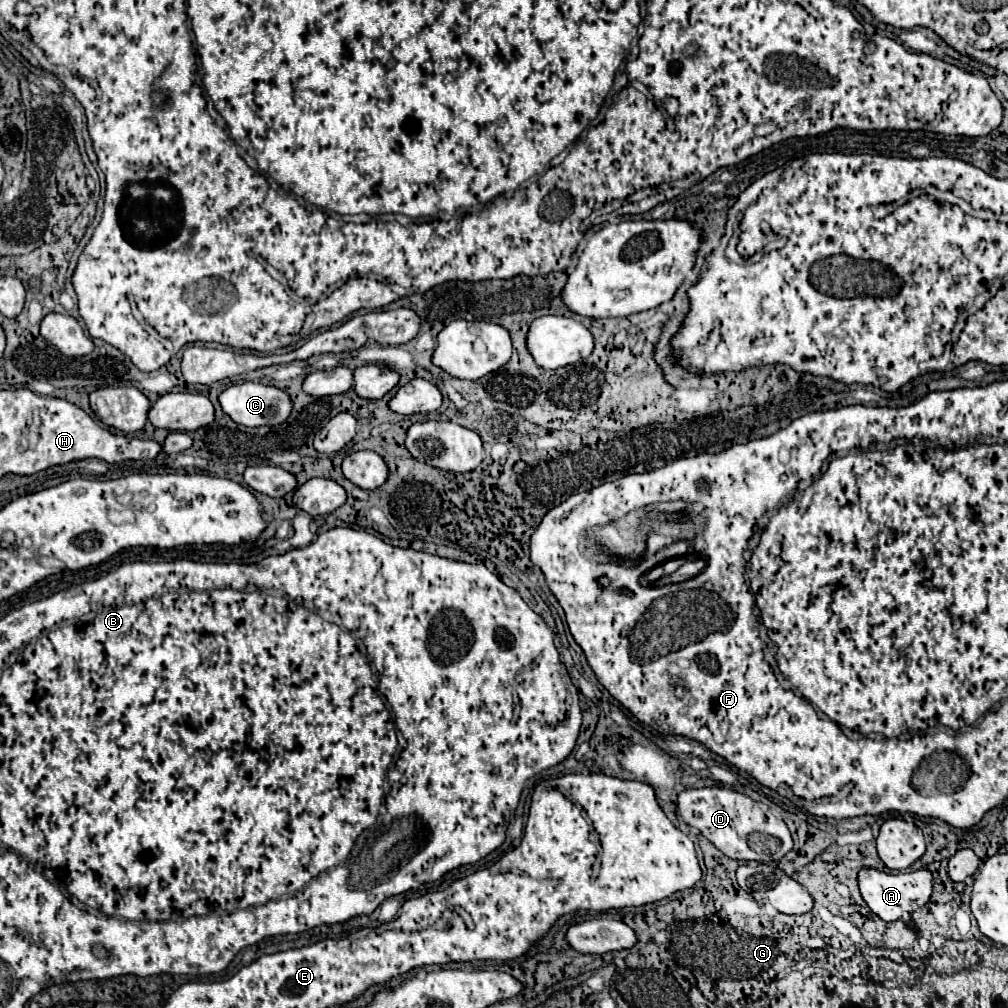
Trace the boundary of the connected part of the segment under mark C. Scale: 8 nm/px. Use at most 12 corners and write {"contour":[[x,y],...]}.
{"contour":[[244,382],[220,394],[242,426],[276,426],[292,414],[288,392]]}

